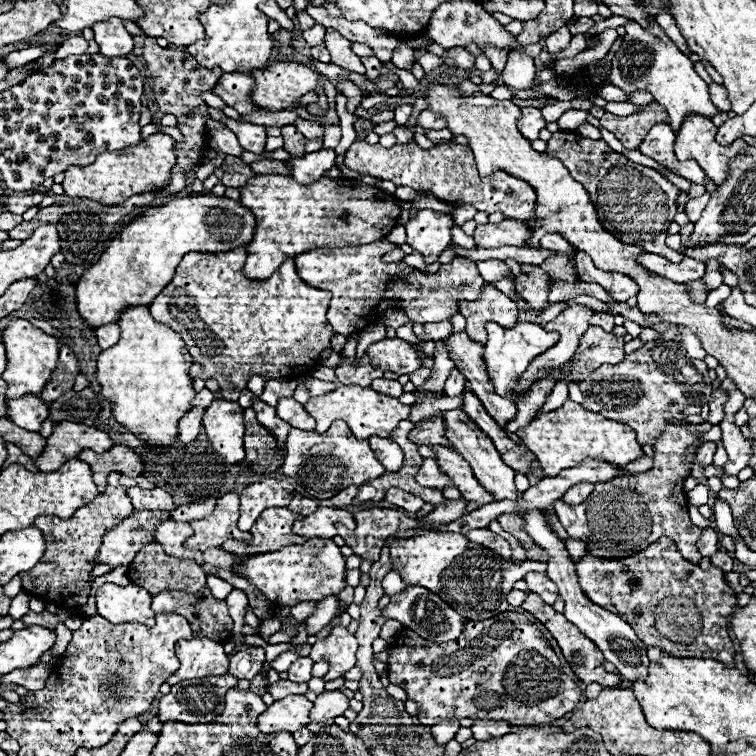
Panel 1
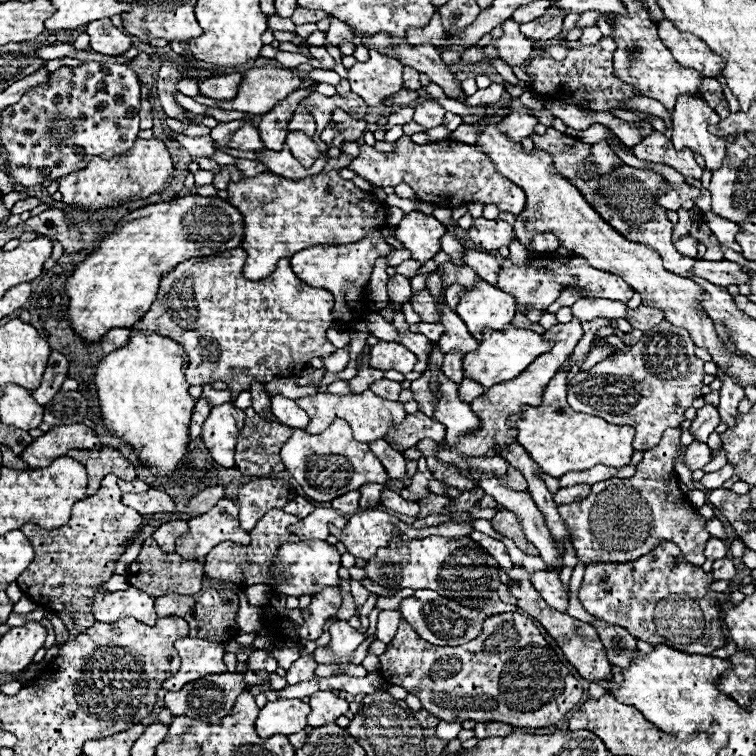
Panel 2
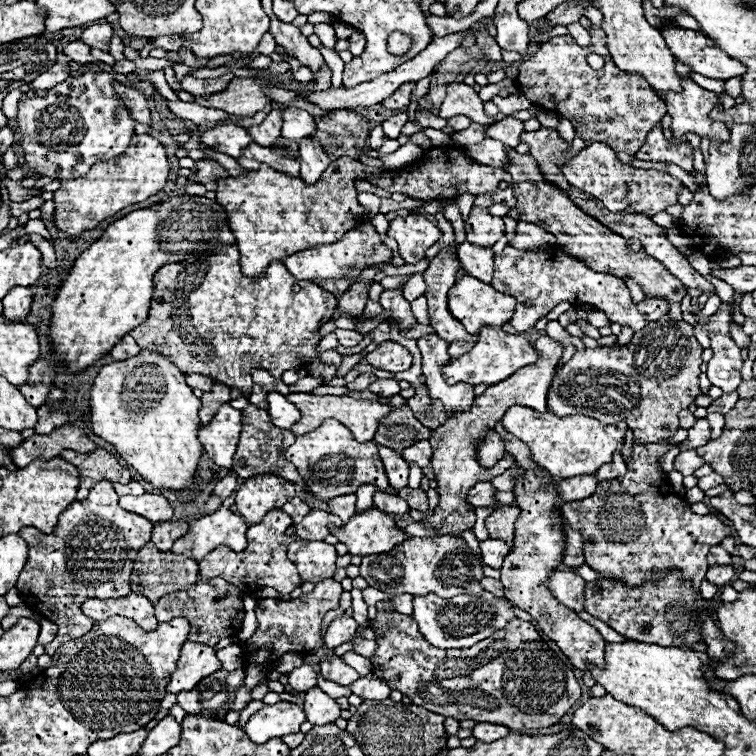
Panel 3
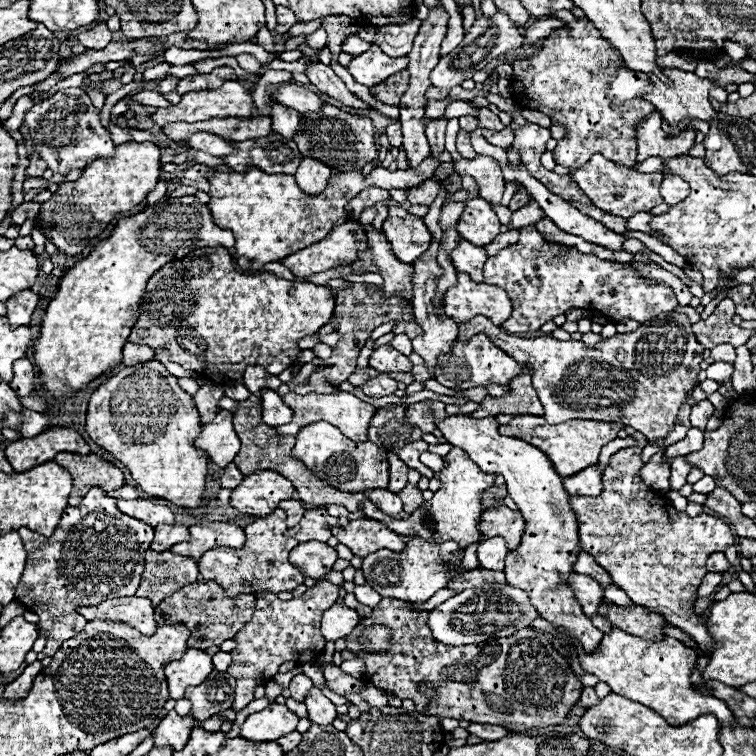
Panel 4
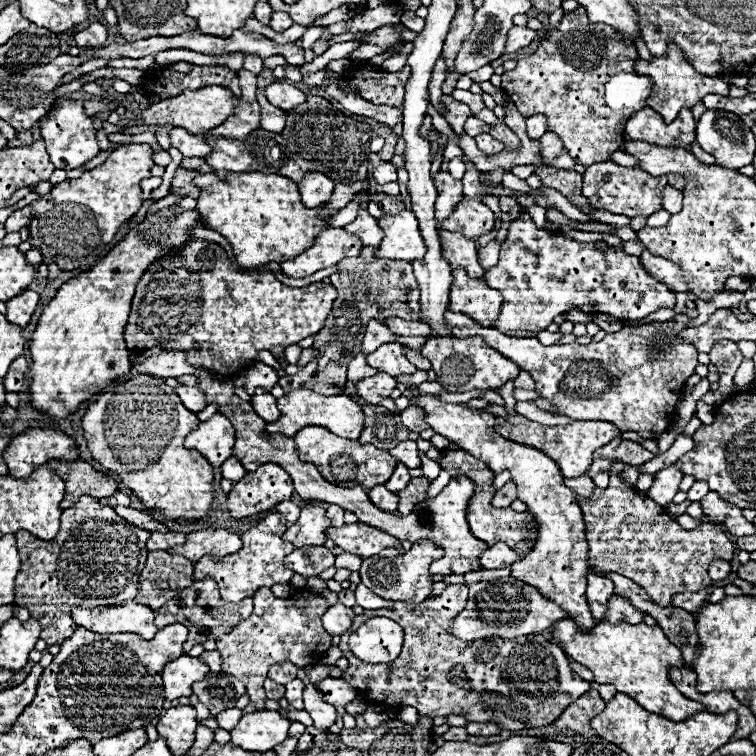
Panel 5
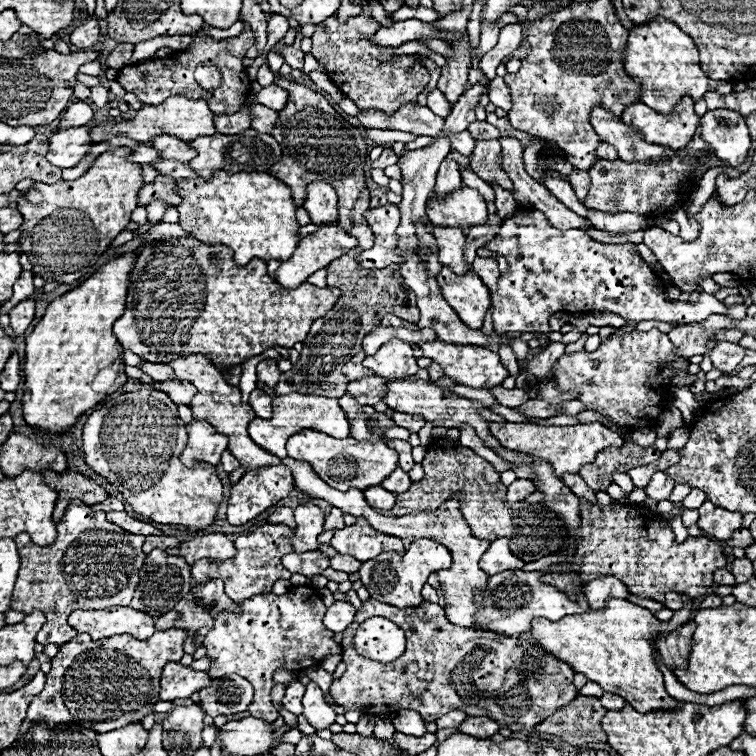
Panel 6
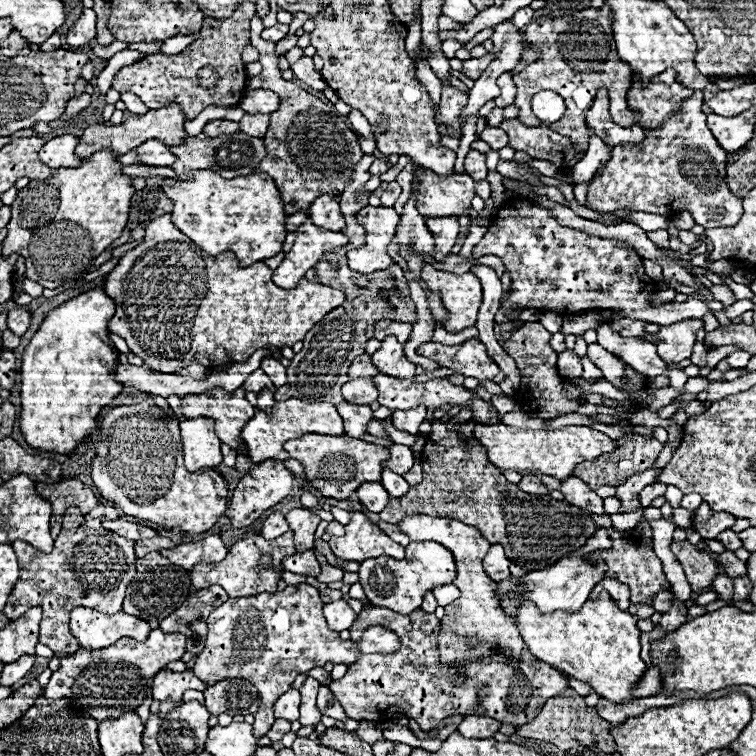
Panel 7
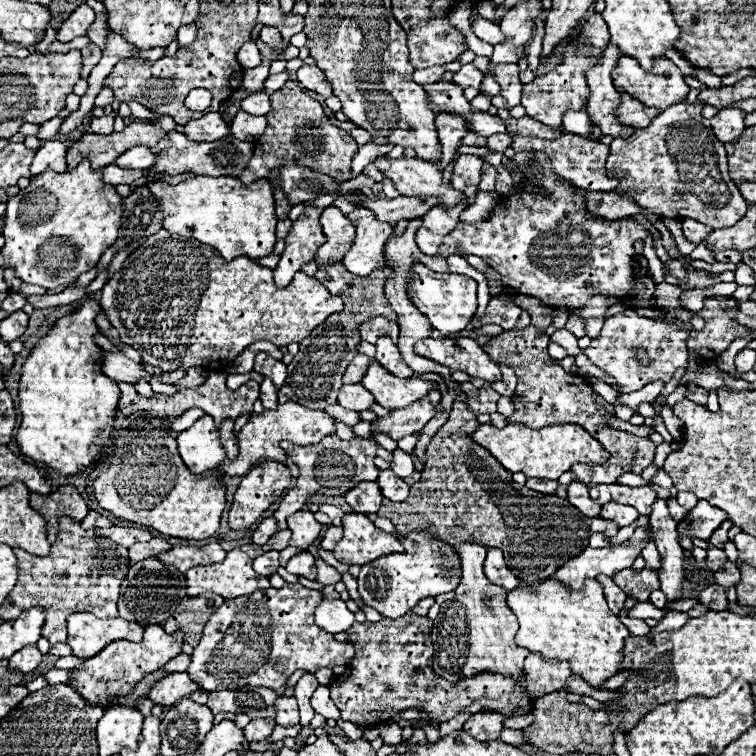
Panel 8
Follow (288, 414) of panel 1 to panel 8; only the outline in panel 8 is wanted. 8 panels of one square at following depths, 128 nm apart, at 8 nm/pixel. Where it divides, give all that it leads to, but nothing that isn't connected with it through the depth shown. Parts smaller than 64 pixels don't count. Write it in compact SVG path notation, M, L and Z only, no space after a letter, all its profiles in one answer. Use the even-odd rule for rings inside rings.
M264 378L264 382L260 384L260 400L264 408L276 408L278 400L276 400L276 388L272 384L270 378Z

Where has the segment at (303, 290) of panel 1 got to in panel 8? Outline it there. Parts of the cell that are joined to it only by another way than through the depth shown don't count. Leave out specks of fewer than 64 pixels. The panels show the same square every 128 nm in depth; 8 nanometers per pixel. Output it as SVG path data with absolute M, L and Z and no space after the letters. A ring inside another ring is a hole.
M162 228L152 234L142 248L130 254L122 268L104 284L100 306L104 308L110 324L120 332L122 342L138 350L144 364L158 366L164 372L174 372L178 368L188 370L192 366L208 366L212 362L232 362L244 348L258 340L268 340L276 346L300 342L310 336L326 316L342 312L342 298L332 296L318 280L304 272L298 272L290 286L276 288L272 270L260 266L256 260L234 258L226 262L210 246L198 244L198 240L174 236Z

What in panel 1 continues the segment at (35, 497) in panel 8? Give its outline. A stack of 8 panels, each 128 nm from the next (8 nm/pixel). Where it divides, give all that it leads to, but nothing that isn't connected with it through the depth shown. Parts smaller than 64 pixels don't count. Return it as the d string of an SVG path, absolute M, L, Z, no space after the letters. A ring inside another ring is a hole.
M112 446L110 450L96 454L94 450L86 448L78 454L80 460L88 462L92 466L94 482L100 492L108 486L108 474L110 472L122 472L124 476L140 476L144 470L144 460L134 452L134 448L128 446Z

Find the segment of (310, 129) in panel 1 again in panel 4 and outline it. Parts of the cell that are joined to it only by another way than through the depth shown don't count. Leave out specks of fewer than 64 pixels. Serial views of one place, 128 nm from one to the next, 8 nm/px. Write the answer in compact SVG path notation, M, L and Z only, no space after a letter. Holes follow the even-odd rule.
M272 104L272 128L274 132L282 134L284 138L292 138L298 130L298 124L300 124L300 118L302 114L288 108L288 106L282 106L282 104Z

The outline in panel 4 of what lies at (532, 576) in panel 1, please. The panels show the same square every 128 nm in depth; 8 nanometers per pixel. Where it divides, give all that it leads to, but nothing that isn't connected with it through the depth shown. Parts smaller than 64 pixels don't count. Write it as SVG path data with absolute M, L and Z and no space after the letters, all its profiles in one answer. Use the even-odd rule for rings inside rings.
M570 574L568 576L568 586L572 588L580 608L584 610L586 616L594 616L594 608L598 608L598 600L604 598L602 594L602 588L596 580L592 580L590 576L584 576L584 574Z

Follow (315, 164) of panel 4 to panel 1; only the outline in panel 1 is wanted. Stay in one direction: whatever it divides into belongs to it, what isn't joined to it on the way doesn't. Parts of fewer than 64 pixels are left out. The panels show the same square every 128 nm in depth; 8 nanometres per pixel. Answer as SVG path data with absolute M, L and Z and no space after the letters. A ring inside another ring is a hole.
M284 126L282 128L282 136L284 136L284 148L294 154L294 156L304 156L304 144L308 142L298 130L296 126Z

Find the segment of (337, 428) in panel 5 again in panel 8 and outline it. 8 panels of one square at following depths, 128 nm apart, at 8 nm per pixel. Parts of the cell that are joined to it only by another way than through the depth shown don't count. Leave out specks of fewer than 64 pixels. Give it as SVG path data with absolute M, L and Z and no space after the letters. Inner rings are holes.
M296 402L280 404L276 410L264 410L262 414L250 416L248 424L238 434L238 438L240 438L238 456L234 460L224 460L224 464L218 468L218 472L228 474L228 476L242 476L252 466L256 466L256 462L262 462L262 460L286 462L288 456L280 448L282 440L294 442L296 446L308 446L308 444L316 444L318 440L322 440L322 436L328 436L334 432L336 432L336 420L330 414L326 414L324 410L310 410Z

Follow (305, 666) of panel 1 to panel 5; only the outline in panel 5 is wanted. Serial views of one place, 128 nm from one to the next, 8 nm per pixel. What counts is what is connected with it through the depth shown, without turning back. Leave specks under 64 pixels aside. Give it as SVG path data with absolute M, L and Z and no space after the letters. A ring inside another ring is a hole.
M294 678L292 682L286 684L286 700L296 710L302 710L302 692L304 692L304 682L300 678Z

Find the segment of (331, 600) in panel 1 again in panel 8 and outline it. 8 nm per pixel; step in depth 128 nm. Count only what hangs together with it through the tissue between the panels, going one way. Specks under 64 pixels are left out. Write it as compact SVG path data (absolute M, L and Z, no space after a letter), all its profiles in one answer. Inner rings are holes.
M286 584L284 588L268 588L266 592L238 596L238 600L226 600L204 626L204 636L194 648L188 668L190 678L198 680L200 688L206 692L218 692L218 688L234 688L236 684L254 684L270 688L280 696L286 688L286 680L296 670L316 672L318 668L334 668L340 664L346 666L354 658L356 646L352 642L338 642L334 634L328 634L314 624L314 608L318 608L320 602L322 594L318 590L304 588L302 584ZM260 718L260 720L252 720L246 728L244 728L244 736L248 742L260 742L260 740L266 740L274 727L276 722L274 718Z

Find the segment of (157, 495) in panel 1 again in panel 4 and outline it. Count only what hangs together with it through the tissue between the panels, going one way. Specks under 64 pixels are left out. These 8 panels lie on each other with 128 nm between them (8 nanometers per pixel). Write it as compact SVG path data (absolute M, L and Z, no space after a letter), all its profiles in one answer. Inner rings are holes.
M142 498L118 500L118 508L122 512L126 512L128 516L134 516L136 520L142 520L142 522L146 522L150 526L160 524L160 522L174 524L172 510L168 506L162 506L162 504L152 504L150 500L142 500Z

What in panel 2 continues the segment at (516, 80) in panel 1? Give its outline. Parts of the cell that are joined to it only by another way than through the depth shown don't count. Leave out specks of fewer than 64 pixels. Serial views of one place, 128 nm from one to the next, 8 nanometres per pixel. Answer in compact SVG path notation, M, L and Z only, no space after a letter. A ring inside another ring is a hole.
M506 20L502 28L504 36L496 42L498 54L510 68L522 68L532 56L532 42L520 34L520 24L514 24L514 20Z

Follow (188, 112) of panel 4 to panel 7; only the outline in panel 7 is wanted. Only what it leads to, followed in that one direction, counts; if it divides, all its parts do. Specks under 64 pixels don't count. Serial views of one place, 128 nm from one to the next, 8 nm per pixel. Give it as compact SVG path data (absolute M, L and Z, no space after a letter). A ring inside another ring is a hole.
M172 104L172 106L164 106L164 108L158 108L158 110L148 110L146 114L140 114L140 116L130 116L126 122L122 124L116 124L116 126L110 126L110 124L92 124L84 130L84 134L80 136L80 144L76 148L76 156L78 158L88 158L92 156L94 152L98 150L114 150L116 156L122 156L126 154L128 150L136 148L138 144L150 140L150 138L156 138L156 140L166 140L166 144L170 146L176 146L176 144L182 144L186 140L186 130L184 130L184 122L186 122L186 114L180 110L180 106Z

